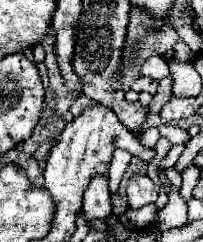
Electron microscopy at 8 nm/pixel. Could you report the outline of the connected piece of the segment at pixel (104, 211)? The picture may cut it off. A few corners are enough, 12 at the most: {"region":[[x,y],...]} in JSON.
{"region":[[92,178],[84,194],[86,224],[112,214],[108,178]]}

